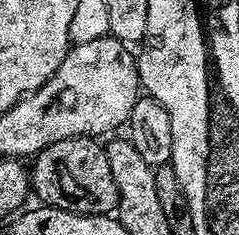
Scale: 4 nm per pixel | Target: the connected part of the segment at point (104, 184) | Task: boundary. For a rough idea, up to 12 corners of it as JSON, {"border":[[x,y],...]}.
{"border":[[95,136],[30,161],[37,202],[103,217],[120,196]]}

